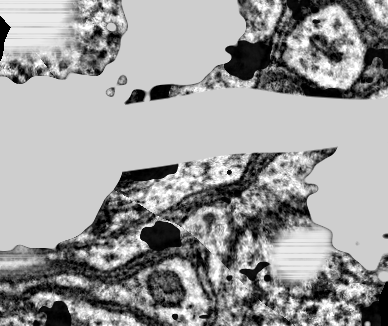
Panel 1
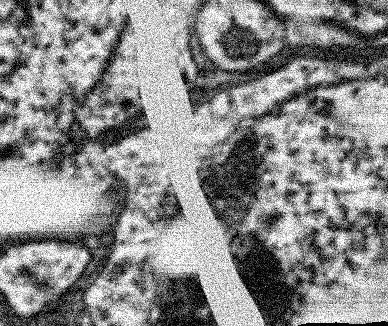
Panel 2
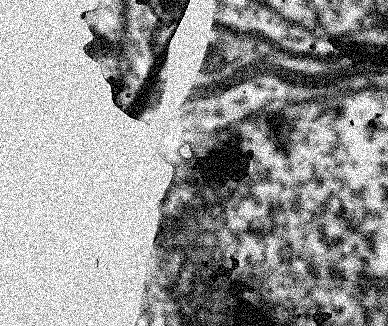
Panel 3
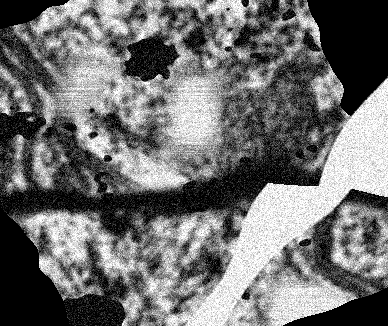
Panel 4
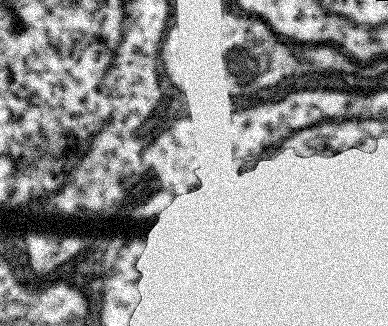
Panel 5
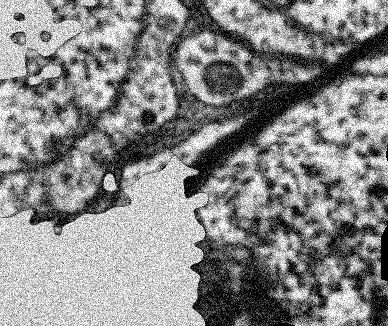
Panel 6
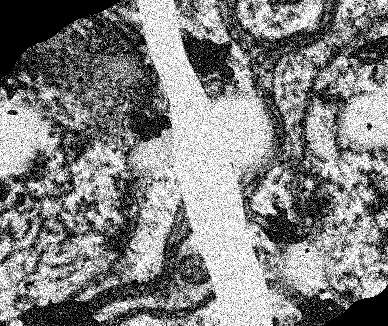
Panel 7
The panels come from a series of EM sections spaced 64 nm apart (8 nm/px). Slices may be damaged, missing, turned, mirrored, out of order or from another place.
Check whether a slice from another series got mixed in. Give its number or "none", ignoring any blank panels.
none

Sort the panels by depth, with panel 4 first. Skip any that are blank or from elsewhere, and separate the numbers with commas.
4, 7, 3, 1, 6, 2, 5

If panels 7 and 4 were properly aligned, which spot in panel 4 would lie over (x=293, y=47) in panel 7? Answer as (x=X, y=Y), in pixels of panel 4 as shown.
(x=317, y=231)

